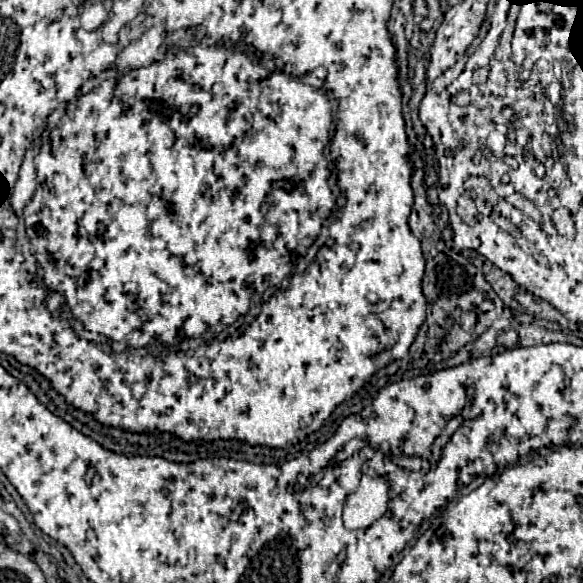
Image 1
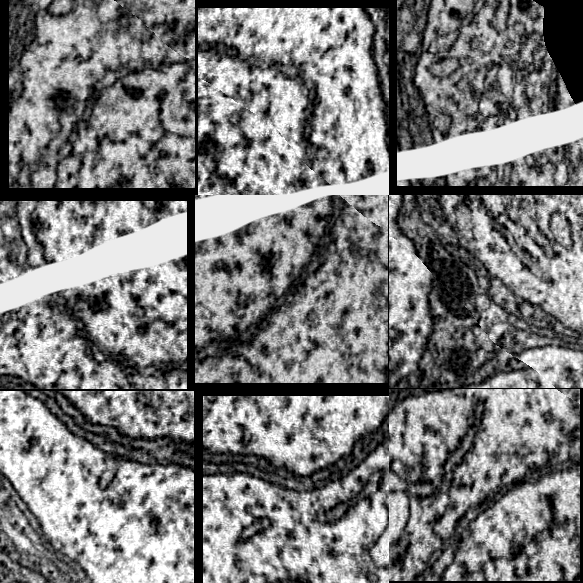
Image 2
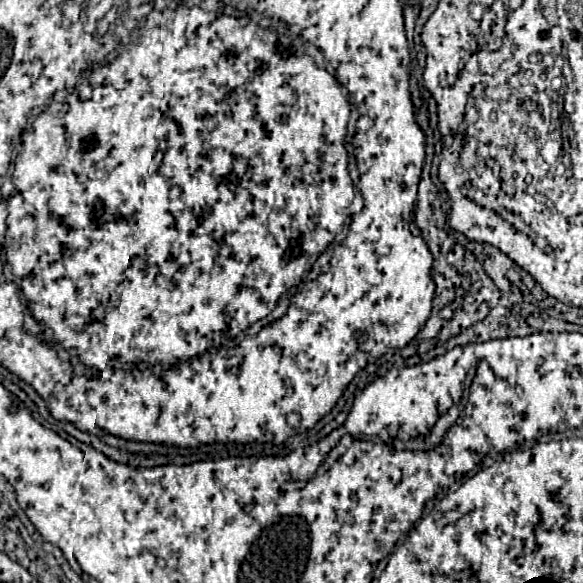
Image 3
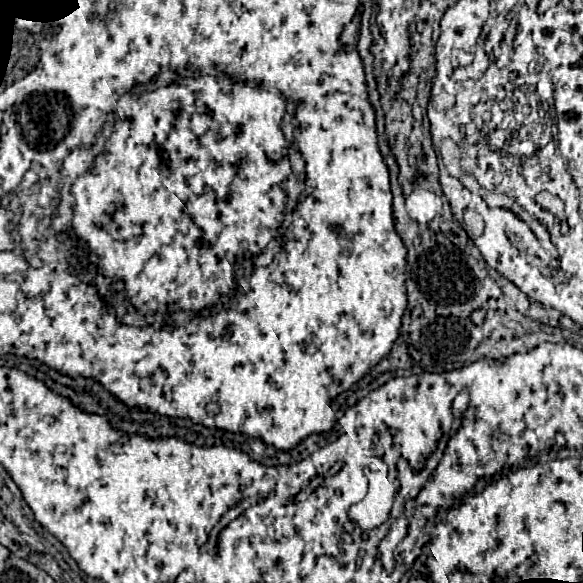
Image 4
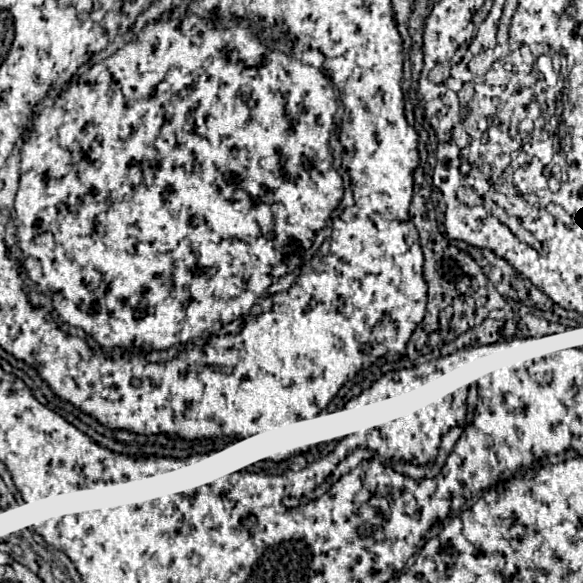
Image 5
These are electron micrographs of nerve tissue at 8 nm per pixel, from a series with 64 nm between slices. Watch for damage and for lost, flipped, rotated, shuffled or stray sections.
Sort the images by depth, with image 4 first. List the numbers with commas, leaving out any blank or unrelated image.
4, 2, 1, 5, 3

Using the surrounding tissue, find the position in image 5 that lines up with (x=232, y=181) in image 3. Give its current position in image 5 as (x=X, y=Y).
(x=228, y=178)

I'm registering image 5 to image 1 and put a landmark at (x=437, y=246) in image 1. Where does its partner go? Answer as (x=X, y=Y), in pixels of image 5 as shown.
(x=434, y=237)

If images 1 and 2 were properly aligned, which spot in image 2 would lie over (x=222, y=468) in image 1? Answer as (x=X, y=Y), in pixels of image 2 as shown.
(x=242, y=487)

